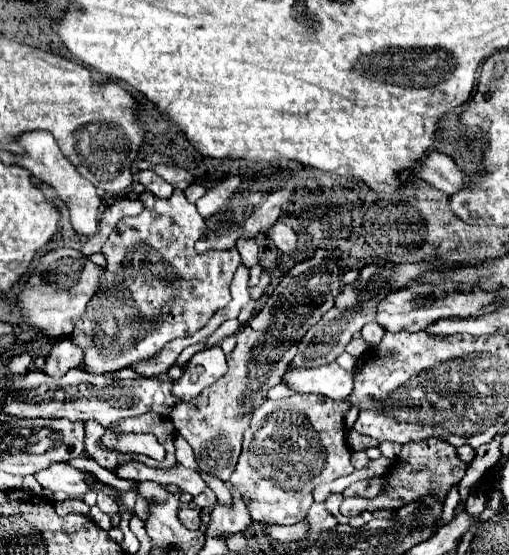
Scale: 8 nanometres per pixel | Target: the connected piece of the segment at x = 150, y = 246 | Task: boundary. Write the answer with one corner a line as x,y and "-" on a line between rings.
175,189
169,199
159,199
149,191
143,191
139,195
139,201
143,203
143,211
137,217
121,219
115,231
109,235
107,243
103,245
101,251
107,257
103,291
99,291
99,295
91,299
85,315
79,319
79,323
75,323
75,331
71,333
71,339
75,339
79,347
83,347
85,369
91,373
117,371
137,361
149,359
169,341
193,335
213,317
215,311
225,309
231,301
229,285
241,261
237,247
207,253
195,251
195,243
205,237
209,227
195,209
195,205
185,199
185,193
181,189

